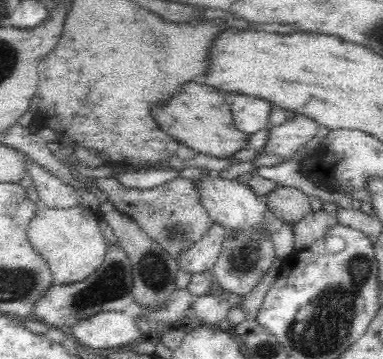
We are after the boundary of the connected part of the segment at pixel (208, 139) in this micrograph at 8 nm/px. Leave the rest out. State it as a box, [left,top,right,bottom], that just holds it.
[151,83,248,159]

